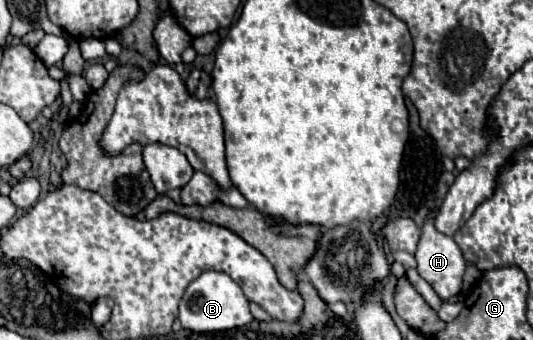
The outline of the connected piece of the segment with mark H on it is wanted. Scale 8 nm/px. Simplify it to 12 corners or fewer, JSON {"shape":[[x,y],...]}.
{"shape":[[438,180],[436,204],[416,250],[418,274],[448,302],[462,288],[466,262],[456,242],[434,228],[454,182]]}

